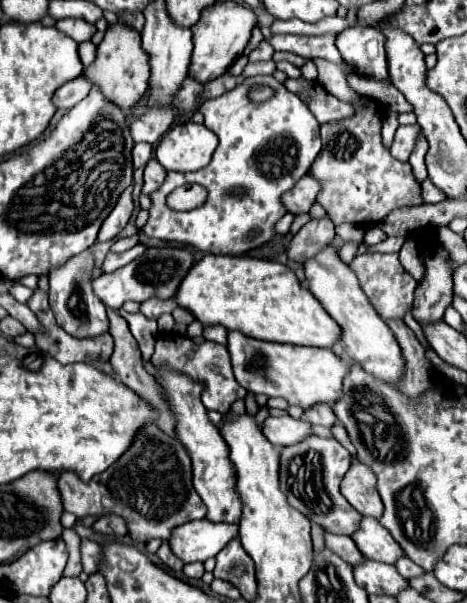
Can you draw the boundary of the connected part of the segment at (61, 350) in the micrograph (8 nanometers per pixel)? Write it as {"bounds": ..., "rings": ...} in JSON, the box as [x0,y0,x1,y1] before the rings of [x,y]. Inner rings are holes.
{"bounds":[28,287,114,365],"rings":[[[38,287],[28,299],[28,307],[34,311],[34,315],[38,317],[44,329],[34,333],[36,345],[46,353],[50,353],[56,361],[66,365],[66,363],[78,363],[78,361],[90,363],[94,359],[102,359],[102,361],[110,359],[112,347],[114,347],[110,333],[88,337],[88,339],[78,339],[68,335],[66,331],[62,331],[62,327],[56,325],[54,313],[48,307],[48,295]]]}

